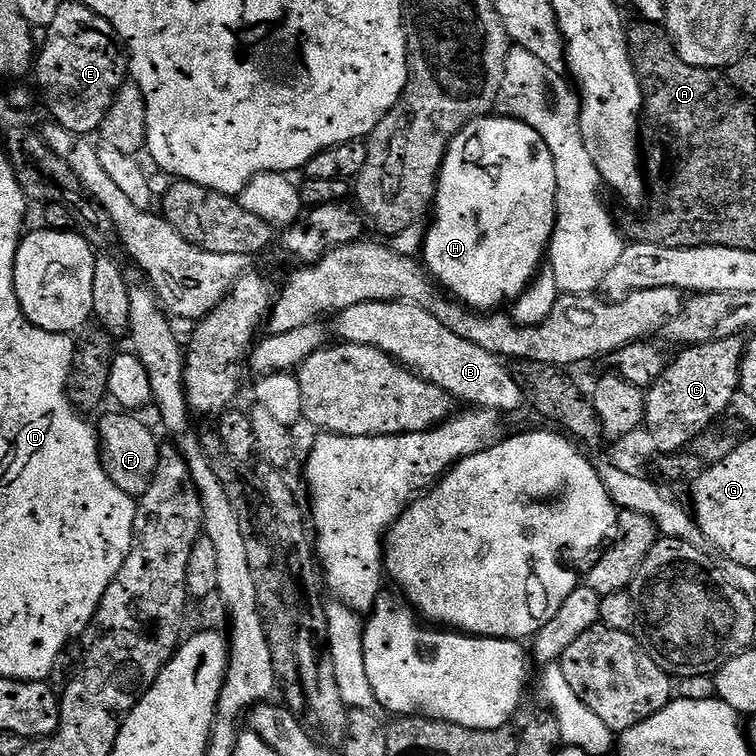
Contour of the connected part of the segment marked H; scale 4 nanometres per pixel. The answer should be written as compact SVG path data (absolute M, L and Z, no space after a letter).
M489 114L483 117L481 124L476 122L468 124L449 144L448 153L444 155L444 165L440 168L440 178L436 181L434 211L431 213L431 216L433 215L432 225L430 223L427 225L422 249L422 263L428 269L428 275L432 277L433 281L445 293L455 297L461 305L480 314L503 309L500 308L503 304L511 305L528 289L528 285L536 279L536 273L545 263L546 253L552 243L552 231L556 229L556 171L554 170L554 158L550 154L546 142L540 137L538 130L534 130L528 124L523 124L520 120L511 118L495 120L494 117L495 115Z

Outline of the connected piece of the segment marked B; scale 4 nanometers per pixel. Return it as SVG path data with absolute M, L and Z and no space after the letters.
M402 300L366 302L343 309L336 318L336 332L340 335L337 337L341 341L349 344L365 344L382 350L388 356L400 361L404 367L417 372L424 380L449 392L453 401L465 400L468 403L465 405L471 406L473 409L489 408L490 411L501 414L516 412L519 410L520 404L522 406L525 403L518 382L514 380L509 365L501 357L482 350L482 346L474 346L474 342L466 342L466 338L458 338L458 334L454 334L449 328L442 326L442 322L438 322L438 318L422 306L406 304Z

